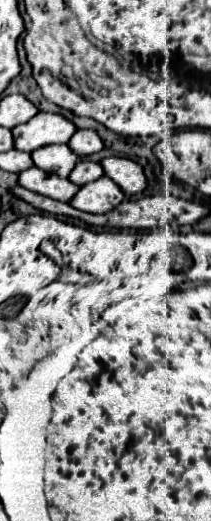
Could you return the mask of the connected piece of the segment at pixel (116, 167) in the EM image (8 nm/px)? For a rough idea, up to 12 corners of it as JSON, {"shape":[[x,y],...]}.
{"shape":[[129,158],[101,160],[109,176],[127,196],[147,188],[143,168]]}

